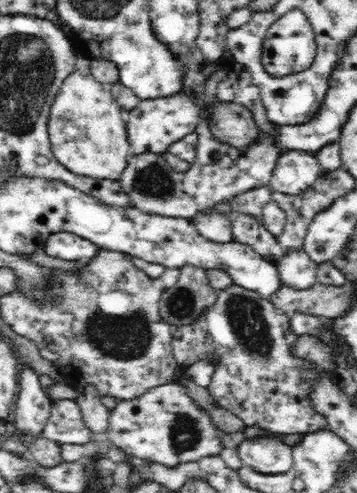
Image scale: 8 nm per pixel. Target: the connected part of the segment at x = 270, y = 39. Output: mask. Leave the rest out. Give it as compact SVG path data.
M292 8L278 21L270 25L263 42L263 65L268 74L286 76L306 70L313 62L316 50L315 34L306 14L299 8Z

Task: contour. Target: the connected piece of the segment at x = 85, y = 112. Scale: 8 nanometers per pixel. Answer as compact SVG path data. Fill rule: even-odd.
M80 52L72 74L64 79L51 106L47 129L53 156L79 177L118 181L130 157L122 110L108 85L94 78L90 57Z

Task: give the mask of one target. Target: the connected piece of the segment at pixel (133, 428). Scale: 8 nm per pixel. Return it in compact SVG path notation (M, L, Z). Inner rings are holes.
M176 380L154 386L136 398L117 400L105 435L114 446L136 461L176 469L189 462L218 456L218 435L222 431L210 425L208 412L196 406L194 400L188 396L186 386Z

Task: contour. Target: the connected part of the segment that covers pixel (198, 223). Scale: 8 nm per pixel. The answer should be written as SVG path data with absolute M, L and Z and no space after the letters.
M227 210L200 212L190 221L202 238L217 245L234 241L233 214Z

